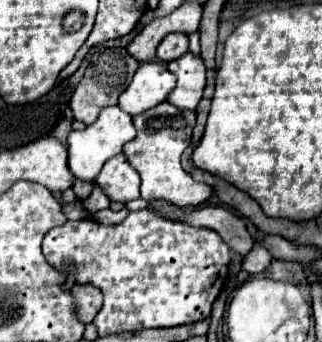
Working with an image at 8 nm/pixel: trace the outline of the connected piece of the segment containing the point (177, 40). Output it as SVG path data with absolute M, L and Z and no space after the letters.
M169 34L161 40L161 44L157 48L157 58L163 62L171 62L187 52L187 44L189 44L189 40L185 34Z

